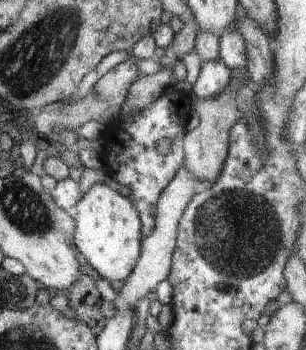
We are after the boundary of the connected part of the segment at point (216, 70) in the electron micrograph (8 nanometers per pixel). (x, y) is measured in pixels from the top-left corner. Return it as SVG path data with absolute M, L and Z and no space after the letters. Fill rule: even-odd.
M221 60L204 63L201 72L192 88L199 100L217 98L231 82L231 70Z

